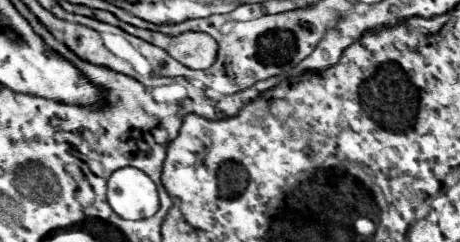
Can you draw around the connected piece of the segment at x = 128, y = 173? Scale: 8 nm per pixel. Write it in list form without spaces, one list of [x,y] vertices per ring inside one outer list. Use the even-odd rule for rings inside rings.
[[[120,168],[108,178],[108,202],[126,220],[154,216],[160,206],[156,184],[138,168]]]

